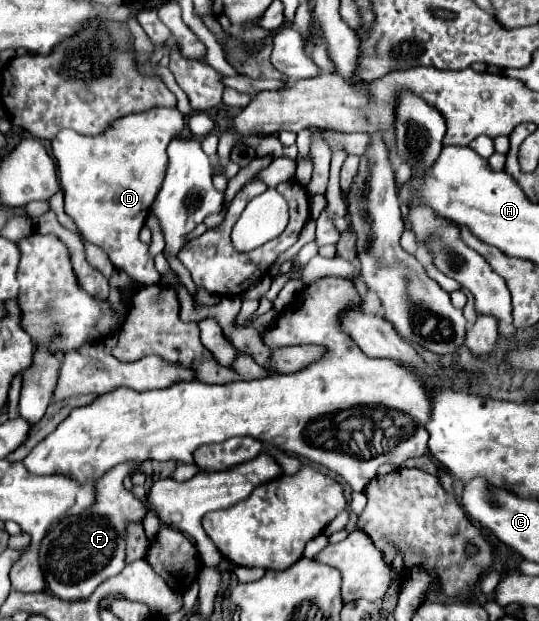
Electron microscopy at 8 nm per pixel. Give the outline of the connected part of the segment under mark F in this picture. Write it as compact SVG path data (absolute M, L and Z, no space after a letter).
M130 461L116 465L115 469L107 471L97 481L97 505L81 513L81 521L79 517L67 517L65 521L61 521L61 525L57 525L57 529L53 529L53 533L49 533L49 537L45 537L45 545L41 545L41 569L43 569L43 575L53 595L67 599L67 601L87 599L105 579L123 571L125 567L125 537L123 537L125 525L129 521L141 521L145 517L145 503L137 501L133 493L123 487L123 479L139 470L142 464L143 462Z

